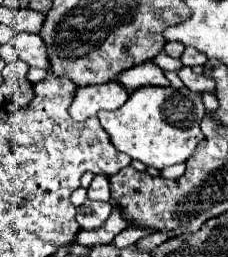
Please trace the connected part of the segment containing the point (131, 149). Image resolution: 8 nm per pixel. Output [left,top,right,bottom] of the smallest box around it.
[98,87,204,169]

